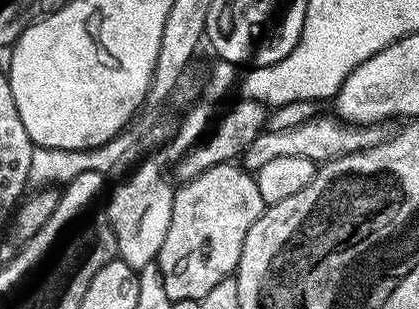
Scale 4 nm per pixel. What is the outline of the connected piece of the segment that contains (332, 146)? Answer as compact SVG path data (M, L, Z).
M312 118L293 128L265 130L249 146L245 146L241 157L242 168L254 174L261 170L261 166L266 166L268 162L273 162L276 158L309 158L316 162L326 162L338 156L360 152L362 148L372 148L385 139L385 132L382 132L384 129L380 125L349 124L338 118L330 119Z

